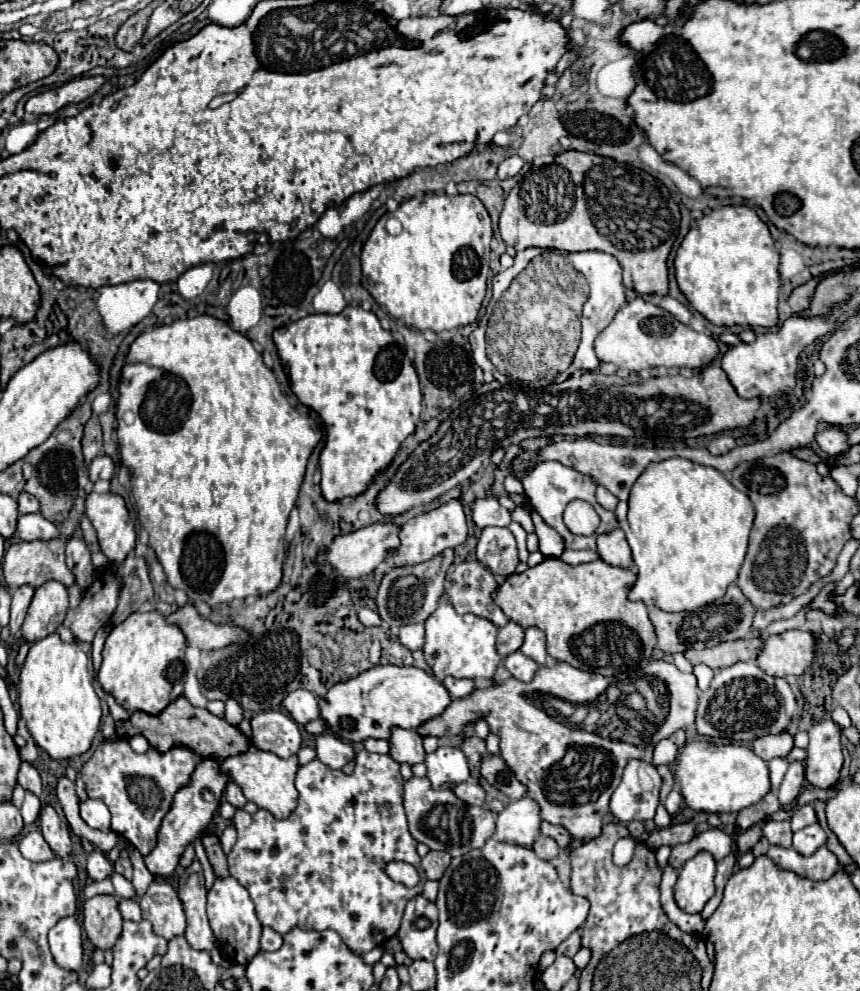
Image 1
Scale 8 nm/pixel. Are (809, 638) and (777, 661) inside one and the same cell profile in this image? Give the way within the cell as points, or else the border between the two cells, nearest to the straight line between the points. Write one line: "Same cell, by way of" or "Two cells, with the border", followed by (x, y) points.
Same cell, by way of (793, 647)

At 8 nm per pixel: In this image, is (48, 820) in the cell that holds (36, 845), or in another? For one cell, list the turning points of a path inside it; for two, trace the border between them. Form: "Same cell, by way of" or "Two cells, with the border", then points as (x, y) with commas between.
Two cells, with the border (36, 826), (41, 830), (41, 833), (43, 834), (45, 841), (47, 841), (49, 847), (51, 847), (51, 849), (56, 853), (57, 857)

